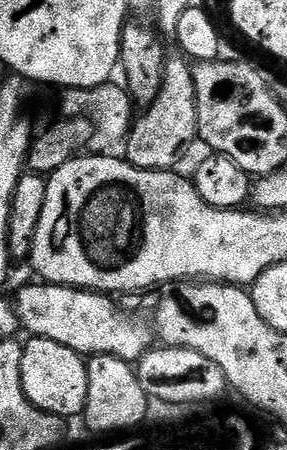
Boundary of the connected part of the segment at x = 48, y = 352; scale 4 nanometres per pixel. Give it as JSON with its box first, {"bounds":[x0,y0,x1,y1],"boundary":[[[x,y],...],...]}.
{"bounds":[22,338,88,417],"boundary":[[[32,338],[23,345],[22,386],[26,398],[35,408],[49,412],[51,416],[79,417],[86,406],[88,389],[88,366],[80,353],[62,346],[58,342]]]}

